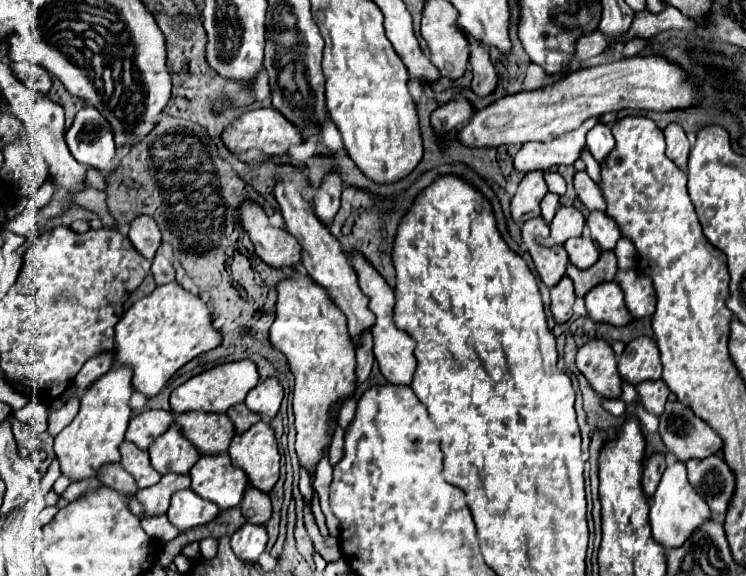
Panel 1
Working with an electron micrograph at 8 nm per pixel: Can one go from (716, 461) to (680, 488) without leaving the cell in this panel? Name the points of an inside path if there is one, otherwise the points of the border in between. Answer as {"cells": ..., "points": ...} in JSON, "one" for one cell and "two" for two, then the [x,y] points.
{"cells":"two","points":[[685,463],[688,480],[710,507],[713,519]]}

